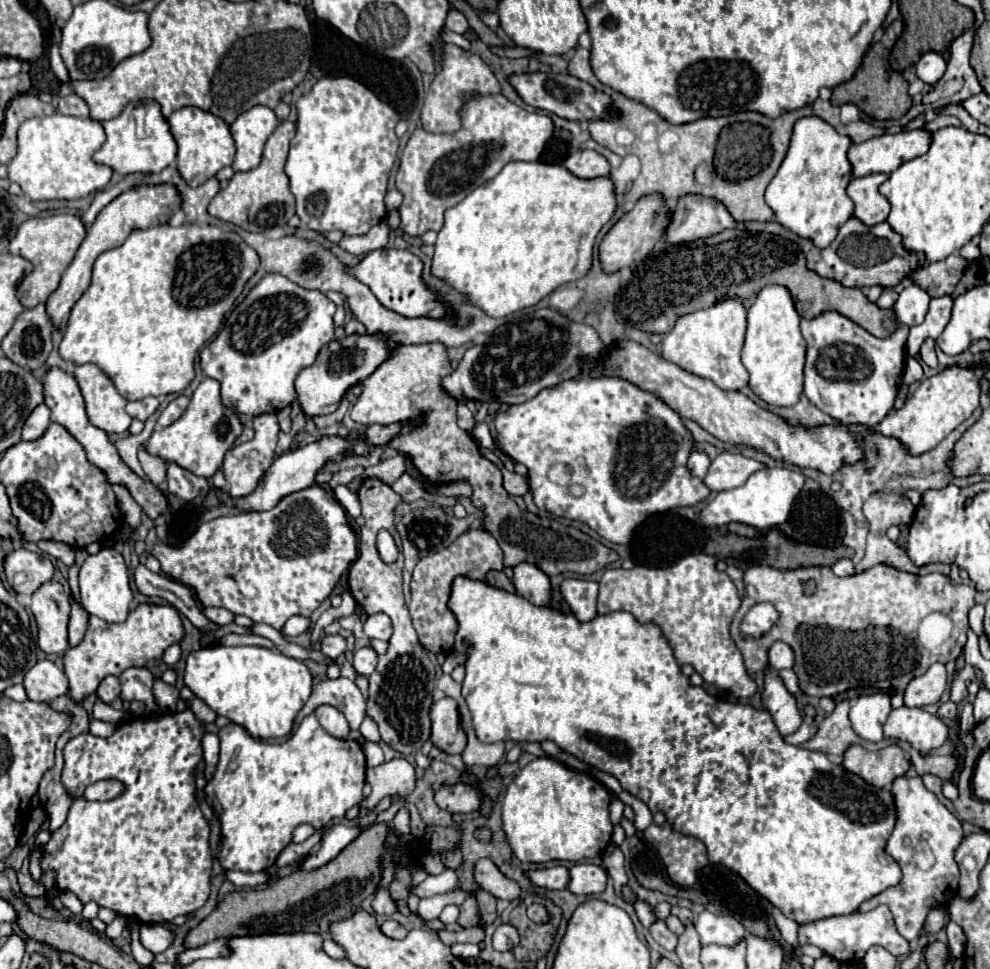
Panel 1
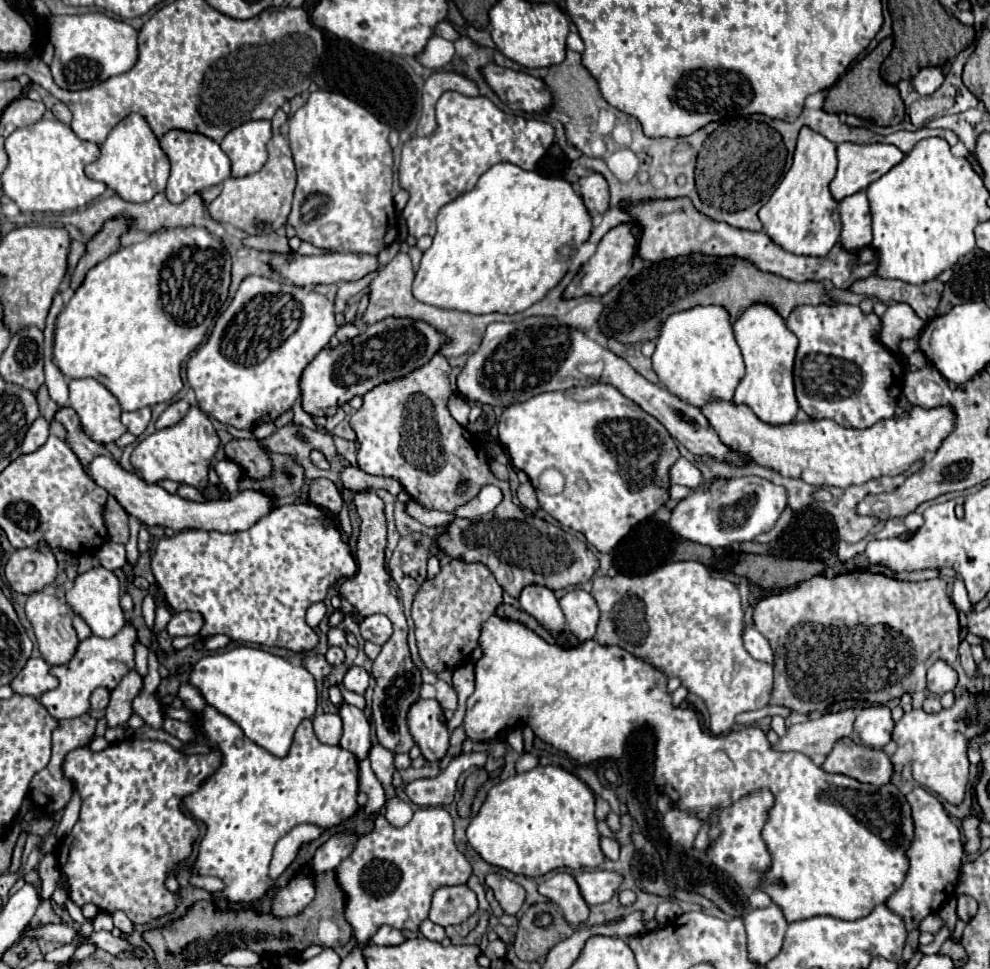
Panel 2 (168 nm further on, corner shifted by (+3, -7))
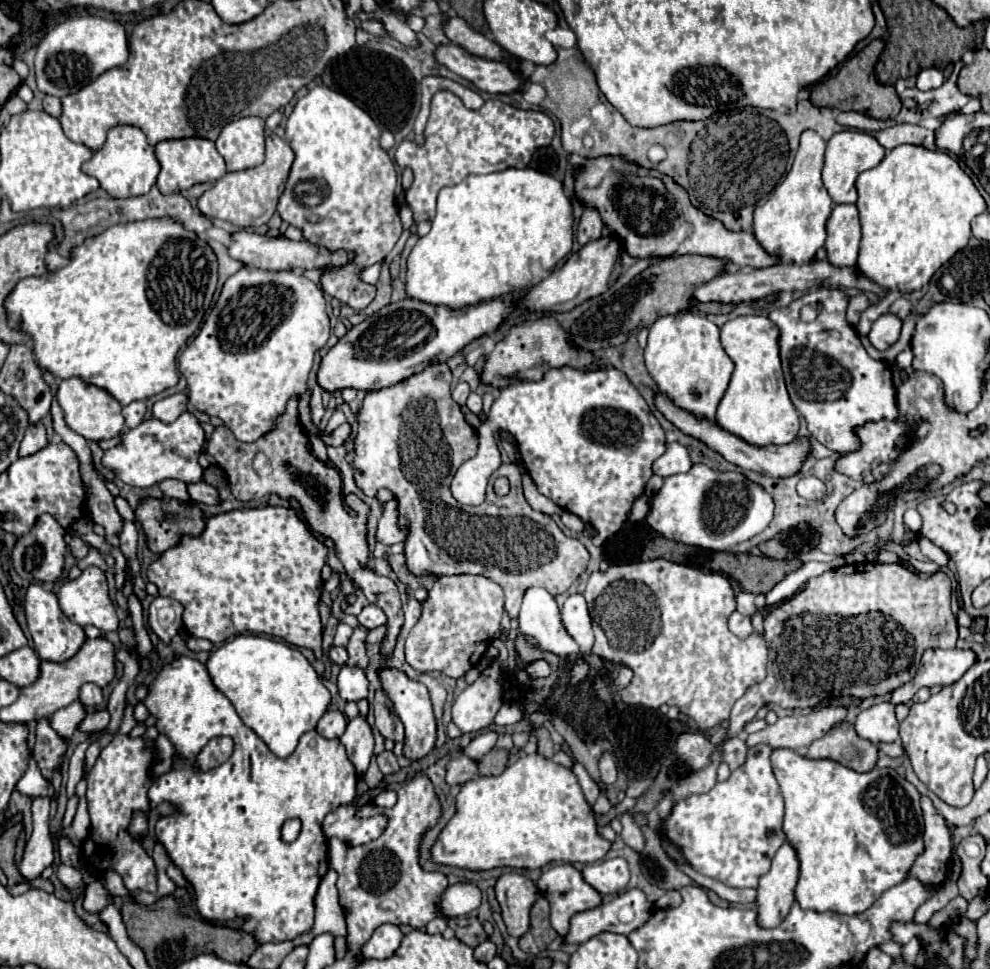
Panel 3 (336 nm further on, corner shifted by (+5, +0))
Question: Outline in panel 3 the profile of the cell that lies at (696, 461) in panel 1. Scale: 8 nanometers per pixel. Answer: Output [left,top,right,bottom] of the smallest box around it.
[652,442,692,478]

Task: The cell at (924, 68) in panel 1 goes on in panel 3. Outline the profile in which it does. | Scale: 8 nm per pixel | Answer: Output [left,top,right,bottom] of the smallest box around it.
[918,68,944,90]

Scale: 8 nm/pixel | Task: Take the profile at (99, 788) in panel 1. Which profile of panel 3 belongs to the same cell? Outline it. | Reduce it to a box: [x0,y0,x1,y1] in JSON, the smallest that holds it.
[34,720,68,778]

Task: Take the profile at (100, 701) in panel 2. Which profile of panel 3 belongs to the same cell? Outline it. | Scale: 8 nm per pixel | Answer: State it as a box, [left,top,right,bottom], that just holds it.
[80,684,102,708]

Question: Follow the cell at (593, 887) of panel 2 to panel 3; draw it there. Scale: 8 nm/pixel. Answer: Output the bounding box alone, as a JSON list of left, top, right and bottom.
[582,858,630,896]

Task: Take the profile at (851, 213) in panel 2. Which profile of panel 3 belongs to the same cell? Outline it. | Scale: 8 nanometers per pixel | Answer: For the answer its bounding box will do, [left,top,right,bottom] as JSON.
[826,204,860,266]

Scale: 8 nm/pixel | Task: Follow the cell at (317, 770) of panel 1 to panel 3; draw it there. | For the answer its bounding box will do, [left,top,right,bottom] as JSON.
[142,654,358,944]

